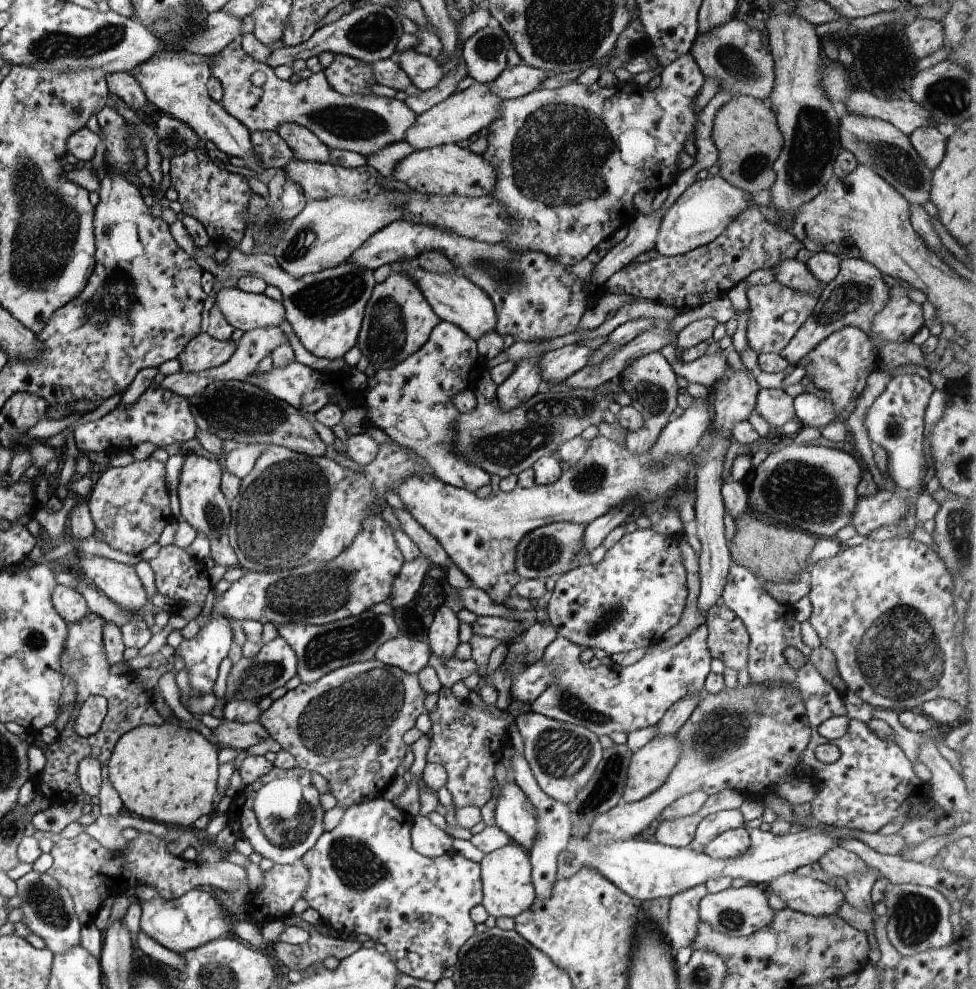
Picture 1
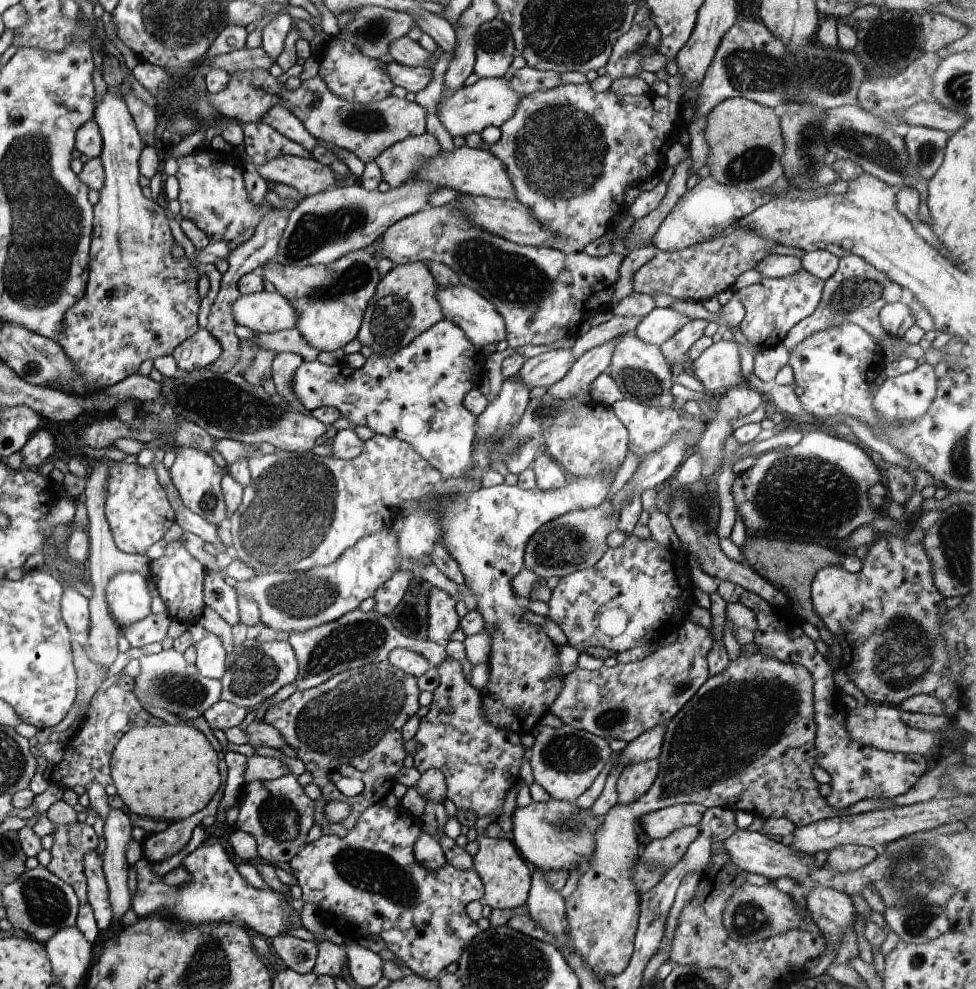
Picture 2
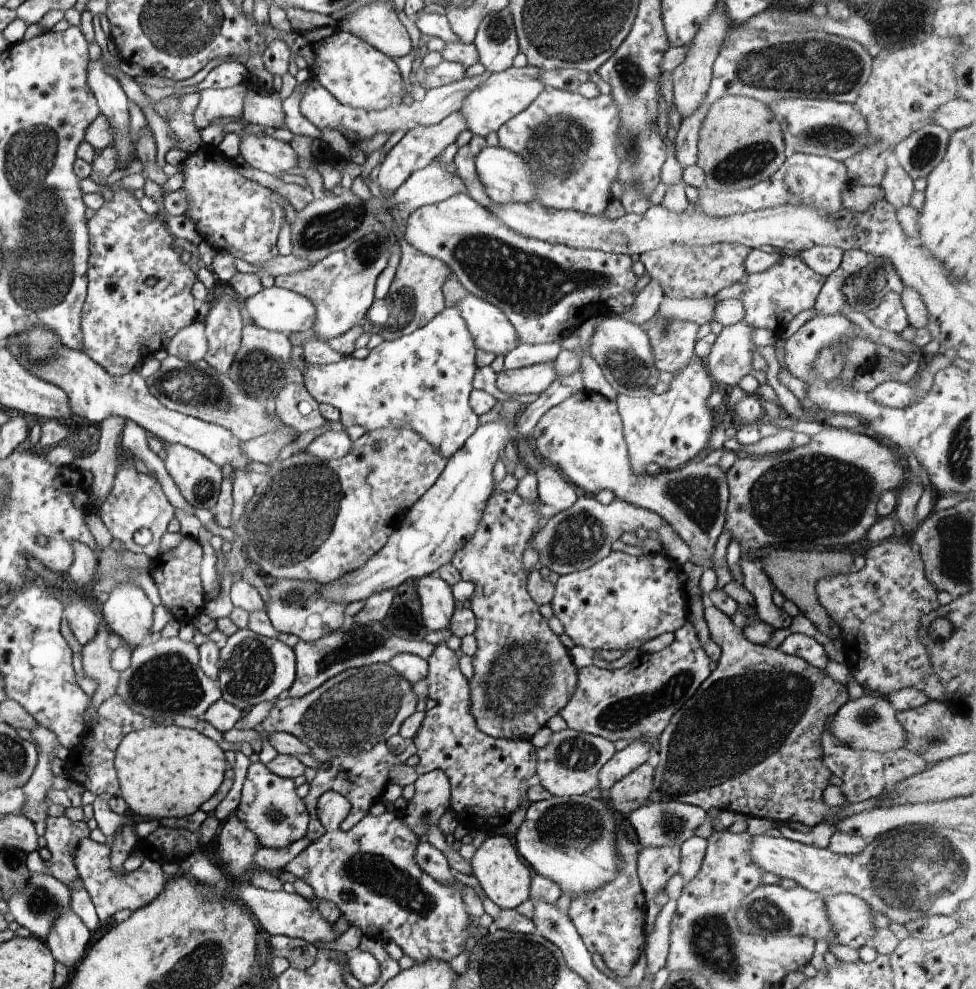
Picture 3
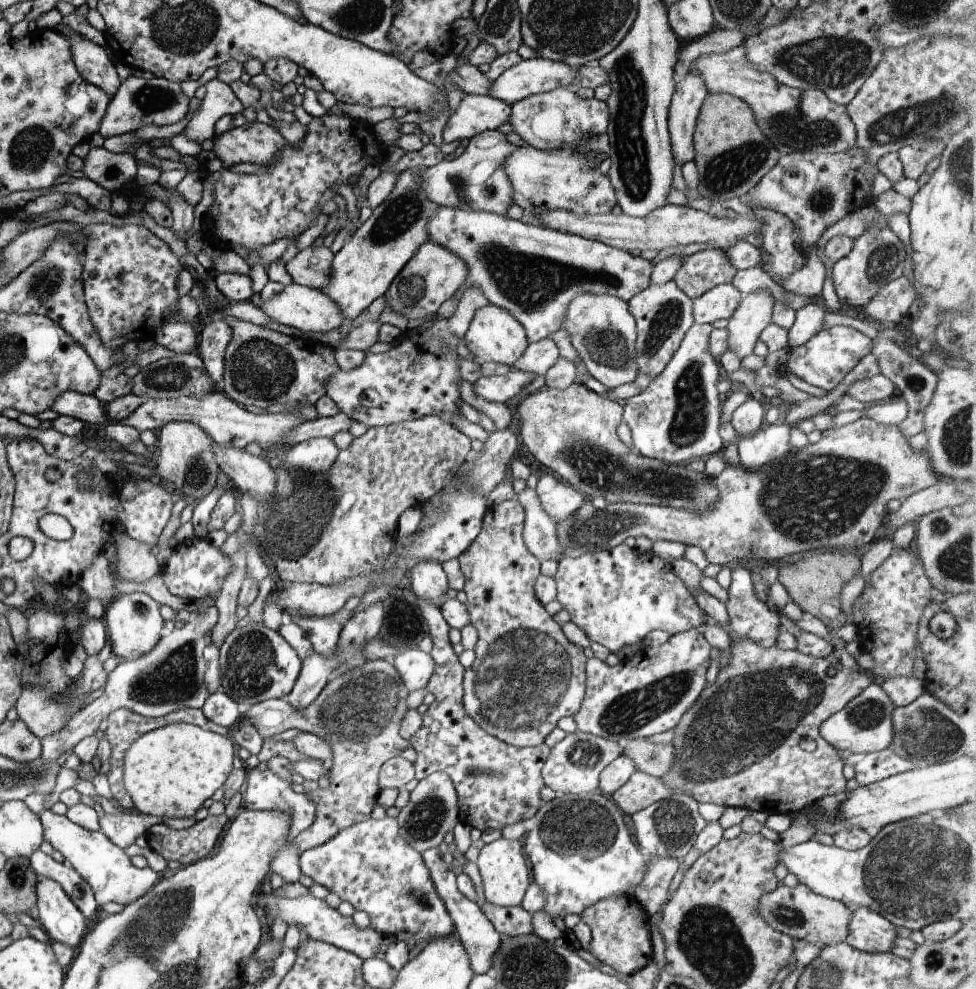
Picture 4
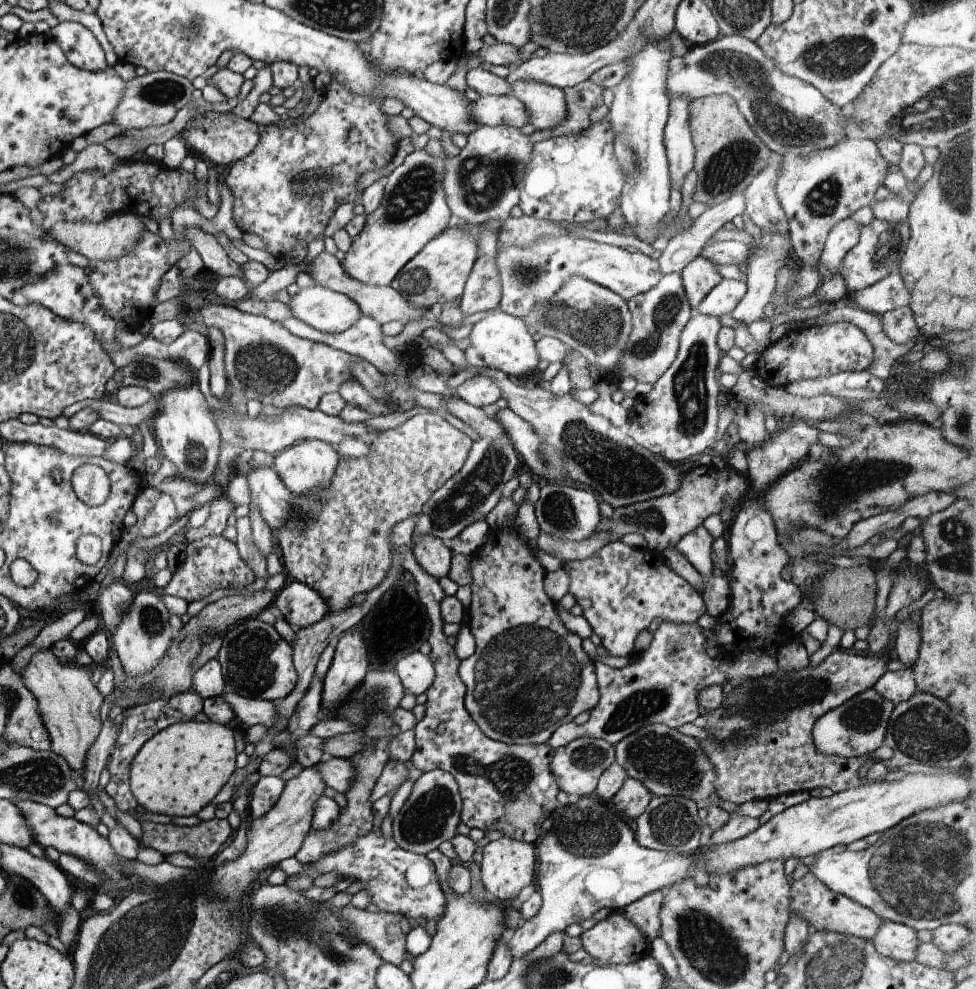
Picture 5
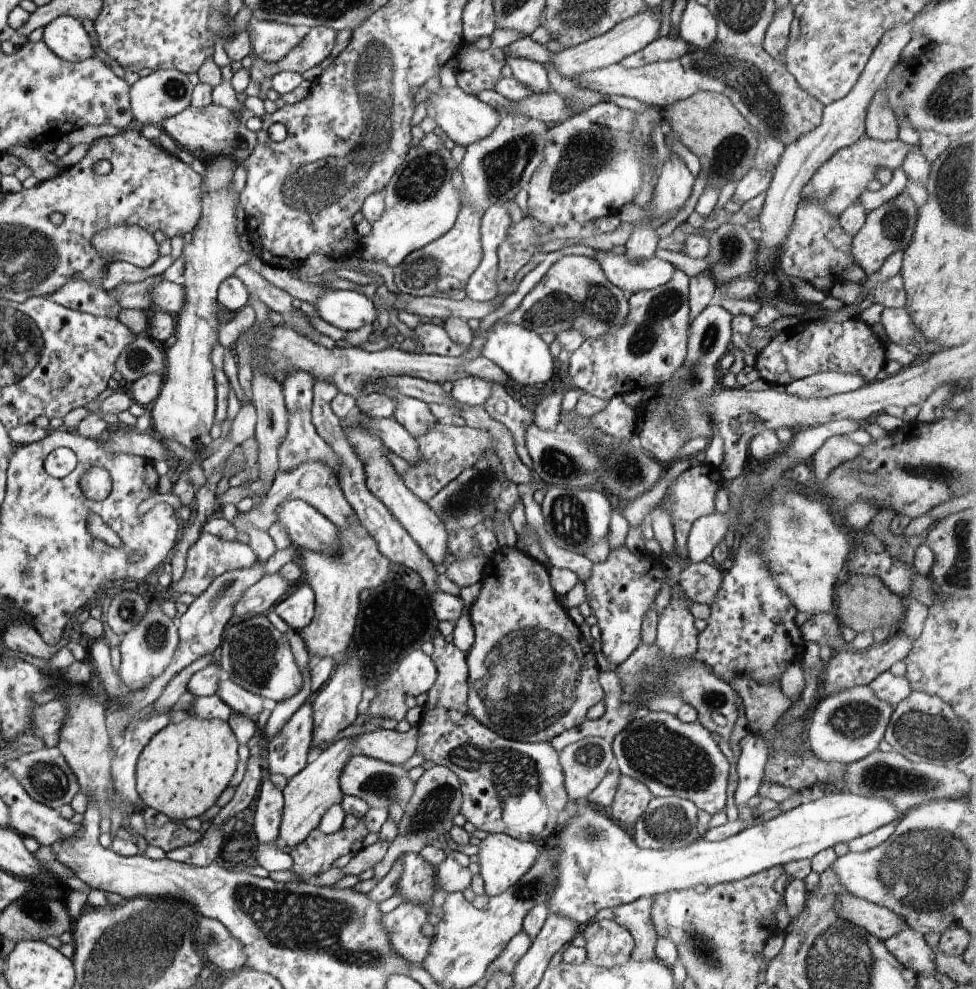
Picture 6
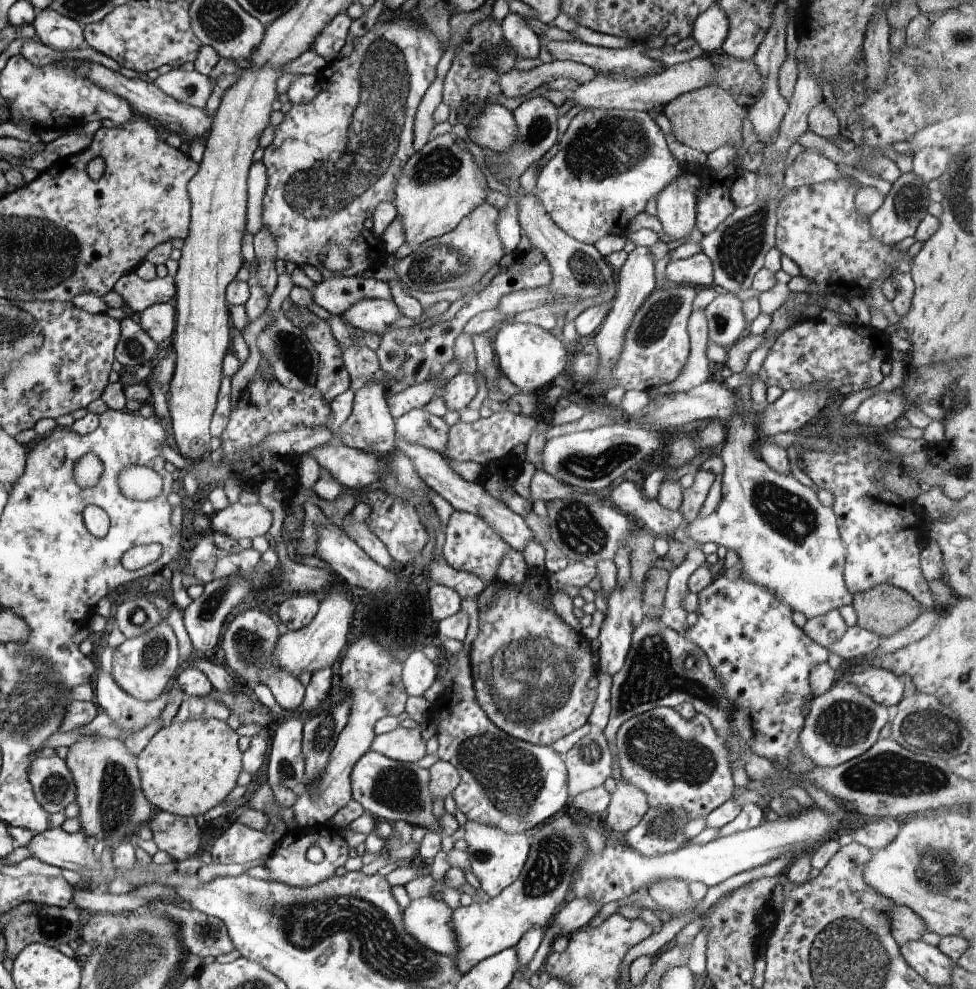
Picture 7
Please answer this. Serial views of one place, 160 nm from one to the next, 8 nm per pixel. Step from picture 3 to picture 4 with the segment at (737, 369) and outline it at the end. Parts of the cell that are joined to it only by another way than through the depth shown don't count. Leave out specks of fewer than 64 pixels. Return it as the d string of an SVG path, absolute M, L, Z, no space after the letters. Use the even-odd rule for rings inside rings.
M760 290L741 300L739 308L728 319L728 348L742 360L754 354L754 348L766 326L772 323L776 300L771 292Z

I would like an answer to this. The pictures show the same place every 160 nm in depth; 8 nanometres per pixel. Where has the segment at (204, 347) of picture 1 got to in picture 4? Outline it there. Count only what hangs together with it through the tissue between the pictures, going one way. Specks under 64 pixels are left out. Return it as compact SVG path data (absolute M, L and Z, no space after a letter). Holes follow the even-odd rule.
M177 321L164 324L154 340L155 343L172 350L175 355L188 354L197 347L199 333L190 323Z

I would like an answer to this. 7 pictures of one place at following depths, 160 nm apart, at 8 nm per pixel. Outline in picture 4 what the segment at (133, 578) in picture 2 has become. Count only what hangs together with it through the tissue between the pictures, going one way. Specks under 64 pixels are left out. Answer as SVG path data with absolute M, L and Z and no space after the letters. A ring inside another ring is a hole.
M132 592L114 598L104 612L113 654L121 660L132 660L148 654L165 633L165 620L160 608L161 605L144 592Z

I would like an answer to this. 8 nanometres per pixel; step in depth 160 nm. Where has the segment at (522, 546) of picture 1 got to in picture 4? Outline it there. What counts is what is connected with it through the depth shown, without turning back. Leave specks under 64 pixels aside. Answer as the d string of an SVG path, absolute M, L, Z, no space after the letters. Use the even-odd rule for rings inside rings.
M862 417L841 428L827 429L816 444L808 444L808 448L770 462L760 470L748 470L741 464L729 465L720 476L710 480L718 488L721 498L718 498L718 502L712 502L704 510L704 516L699 517L690 510L668 505L610 502L602 510L595 510L592 502L584 502L576 514L556 525L558 540L564 548L562 559L611 550L624 543L626 538L636 539L638 536L645 536L652 543L666 540L698 546L710 564L720 566L749 563L753 559L785 561L793 554L809 551L818 545L827 547L840 544L846 548L866 546L873 542L876 530L888 517L887 504L890 500L904 502L941 480L930 462L926 446L922 452L916 452L908 439L900 432L898 425L884 426Z

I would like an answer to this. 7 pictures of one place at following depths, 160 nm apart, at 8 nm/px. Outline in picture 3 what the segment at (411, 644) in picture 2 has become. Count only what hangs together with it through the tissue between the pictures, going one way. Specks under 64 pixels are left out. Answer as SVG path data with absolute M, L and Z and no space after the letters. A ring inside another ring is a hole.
M353 618L346 620L346 625L330 632L328 636L322 636L316 642L305 642L300 640L294 646L294 653L297 663L296 681L289 689L291 698L302 698L307 696L319 688L324 682L330 680L334 676L342 672L355 669L358 667L366 667L374 663L389 663L394 656L403 653L411 653L428 660L432 656L436 645L428 644L423 640L411 639L405 640L395 636L382 624L382 622L372 622L372 624L356 624Z

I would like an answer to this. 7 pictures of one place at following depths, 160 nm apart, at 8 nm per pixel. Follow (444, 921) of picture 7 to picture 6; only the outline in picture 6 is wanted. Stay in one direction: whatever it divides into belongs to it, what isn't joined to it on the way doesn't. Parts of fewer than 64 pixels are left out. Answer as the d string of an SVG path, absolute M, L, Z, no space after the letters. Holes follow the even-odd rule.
M406 901L381 918L393 947L412 964L422 964L433 941L422 933L428 913L426 907Z

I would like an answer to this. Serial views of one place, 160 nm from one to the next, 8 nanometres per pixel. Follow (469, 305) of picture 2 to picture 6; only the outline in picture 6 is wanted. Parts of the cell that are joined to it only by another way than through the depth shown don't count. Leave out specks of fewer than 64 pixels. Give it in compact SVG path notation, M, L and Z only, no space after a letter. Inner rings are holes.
M419 322L414 331L418 340L423 344L422 352L424 353L460 357L467 349L460 344L453 344L454 341L441 325ZM496 324L489 330L489 335L485 340L482 357L489 358L497 364L514 382L527 385L542 383L552 378L552 375L559 366L557 360L550 352L550 345L547 344L533 330L515 324Z

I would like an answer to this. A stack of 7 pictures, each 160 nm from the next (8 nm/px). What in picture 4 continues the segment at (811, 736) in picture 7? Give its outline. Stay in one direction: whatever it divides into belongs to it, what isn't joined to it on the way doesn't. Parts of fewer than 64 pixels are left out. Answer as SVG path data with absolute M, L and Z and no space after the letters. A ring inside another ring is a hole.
M874 681L866 690L862 690L820 726L820 734L837 751L848 753L873 753L887 749L893 744L894 728L892 713L894 704L882 690L879 682Z

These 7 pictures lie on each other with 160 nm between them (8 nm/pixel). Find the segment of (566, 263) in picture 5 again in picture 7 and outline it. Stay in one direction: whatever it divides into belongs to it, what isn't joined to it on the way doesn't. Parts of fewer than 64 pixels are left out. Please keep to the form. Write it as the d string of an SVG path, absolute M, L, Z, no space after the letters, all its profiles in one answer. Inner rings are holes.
M698 251L685 259L670 260L665 273L672 284L693 285L701 289L712 287L715 272L706 253Z

